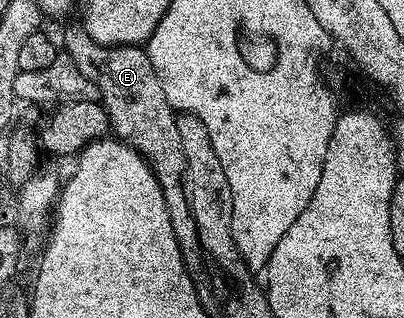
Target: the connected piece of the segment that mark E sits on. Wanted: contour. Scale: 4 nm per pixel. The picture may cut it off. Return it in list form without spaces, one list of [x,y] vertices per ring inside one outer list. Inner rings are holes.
[[[81,24],[70,26],[66,30],[66,35],[62,38],[61,45],[65,53],[70,55],[72,64],[92,80],[97,93],[100,95],[100,103],[106,110],[106,115],[110,120],[110,127],[113,135],[119,141],[123,141],[133,147],[153,170],[157,183],[160,184],[164,202],[167,207],[172,232],[175,233],[176,242],[180,245],[182,259],[186,265],[186,271],[191,276],[198,276],[204,263],[202,245],[199,244],[199,230],[196,228],[195,217],[192,216],[191,206],[187,202],[187,194],[184,192],[184,176],[187,172],[187,160],[185,159],[184,148],[181,146],[181,137],[176,111],[168,104],[164,96],[164,88],[156,76],[156,68],[152,68],[152,60],[142,46],[105,46],[92,36],[88,36],[86,27]]]

